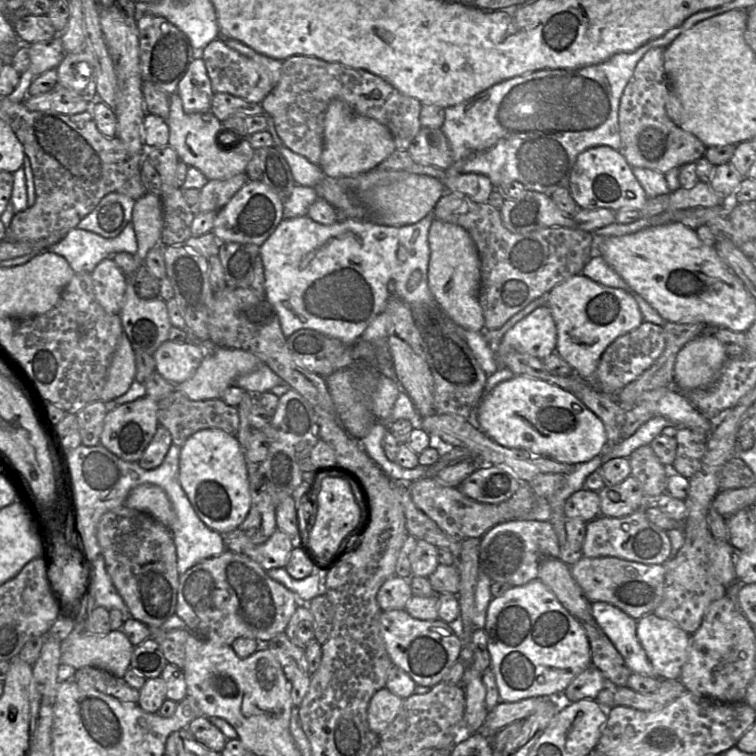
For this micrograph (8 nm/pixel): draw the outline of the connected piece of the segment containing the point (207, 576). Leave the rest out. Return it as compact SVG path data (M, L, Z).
M225 550L218 556L195 564L180 575L175 614L185 622L191 633L214 644L231 645L239 637L267 644L274 636L285 631L299 604L295 594L270 578L257 562L246 555Z

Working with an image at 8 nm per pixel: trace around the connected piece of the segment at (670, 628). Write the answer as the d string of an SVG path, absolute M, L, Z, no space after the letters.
M653 612L637 620L637 637L650 660L657 678L680 679L682 668L688 657L690 635L671 620L658 617Z

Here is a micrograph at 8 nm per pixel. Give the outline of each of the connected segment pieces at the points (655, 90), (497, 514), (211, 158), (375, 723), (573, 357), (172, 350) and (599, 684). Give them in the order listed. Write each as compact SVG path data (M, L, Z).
M665 47L651 48L639 60L623 91L618 111L620 154L631 167L648 168L663 174L696 162L704 157L706 151L697 137L676 125L667 114L669 88L664 69L665 50Z
M421 479L410 484L414 504L432 519L451 539L462 541L481 538L490 528L507 521L522 520L535 506L536 495L527 483L522 483L508 500L498 504L483 504L464 496L457 488L440 486L434 479Z
M178 93L169 96L170 111L166 122L169 126L169 145L175 149L180 161L200 170L208 180L229 179L245 173L246 167L254 154L248 136L238 135L240 143L234 148L224 148L218 142L218 135L223 130L222 122L211 112L186 113Z
M387 688L378 690L370 699L367 721L370 729L380 736L396 717L403 699Z
M581 273L557 284L548 293L546 305L557 331L555 353L592 386L596 386L595 373L605 349L617 337L643 323L641 311L633 296L623 289L601 285Z
M166 340L154 353L156 371L175 385L190 379L205 355L204 345Z
M590 665L571 681L563 691L561 700L574 702L581 699L596 699L606 683L607 681L601 671Z

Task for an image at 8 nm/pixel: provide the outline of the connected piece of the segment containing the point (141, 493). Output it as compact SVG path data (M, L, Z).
M145 483L133 488L124 506L146 512L169 527L174 522L174 509L164 491L158 485Z

